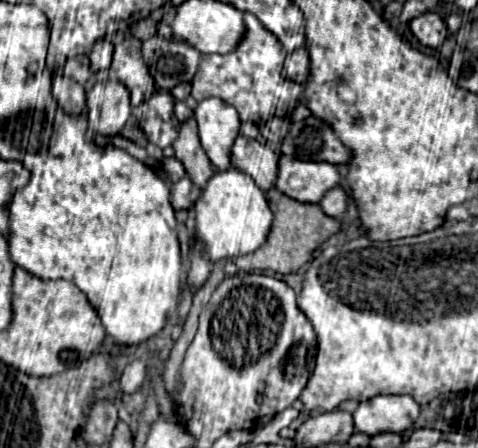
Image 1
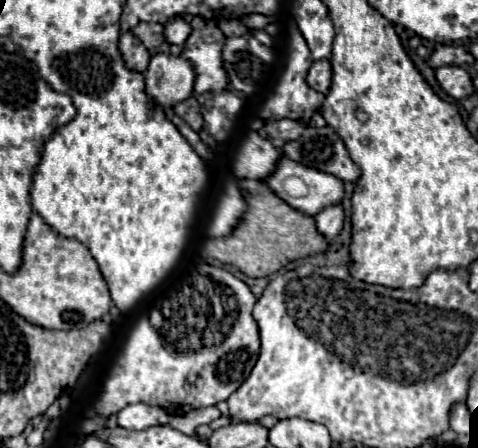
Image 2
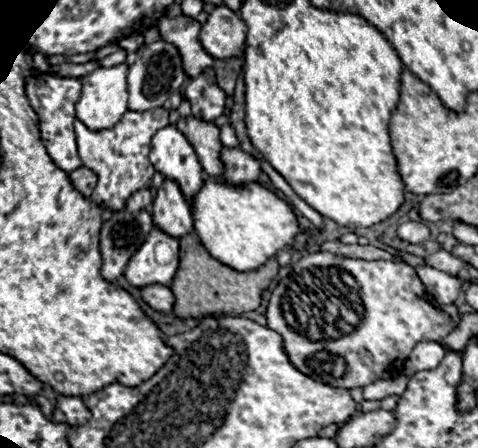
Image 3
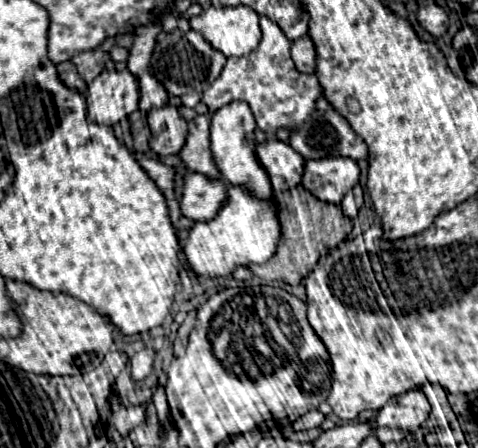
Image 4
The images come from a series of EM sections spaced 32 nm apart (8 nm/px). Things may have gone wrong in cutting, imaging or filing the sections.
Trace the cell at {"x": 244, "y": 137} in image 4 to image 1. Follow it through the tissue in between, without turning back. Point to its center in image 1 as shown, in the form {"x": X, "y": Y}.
{"x": 217, "y": 121}

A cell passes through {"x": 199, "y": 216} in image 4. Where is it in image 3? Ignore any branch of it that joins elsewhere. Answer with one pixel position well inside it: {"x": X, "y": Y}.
{"x": 239, "y": 166}

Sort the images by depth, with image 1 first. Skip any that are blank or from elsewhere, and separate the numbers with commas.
1, 2, 3, 4

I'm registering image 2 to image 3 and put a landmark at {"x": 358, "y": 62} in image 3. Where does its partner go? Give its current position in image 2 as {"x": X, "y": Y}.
{"x": 70, "y": 184}

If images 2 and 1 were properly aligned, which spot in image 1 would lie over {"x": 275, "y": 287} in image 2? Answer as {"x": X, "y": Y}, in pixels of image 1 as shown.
{"x": 309, "y": 276}

